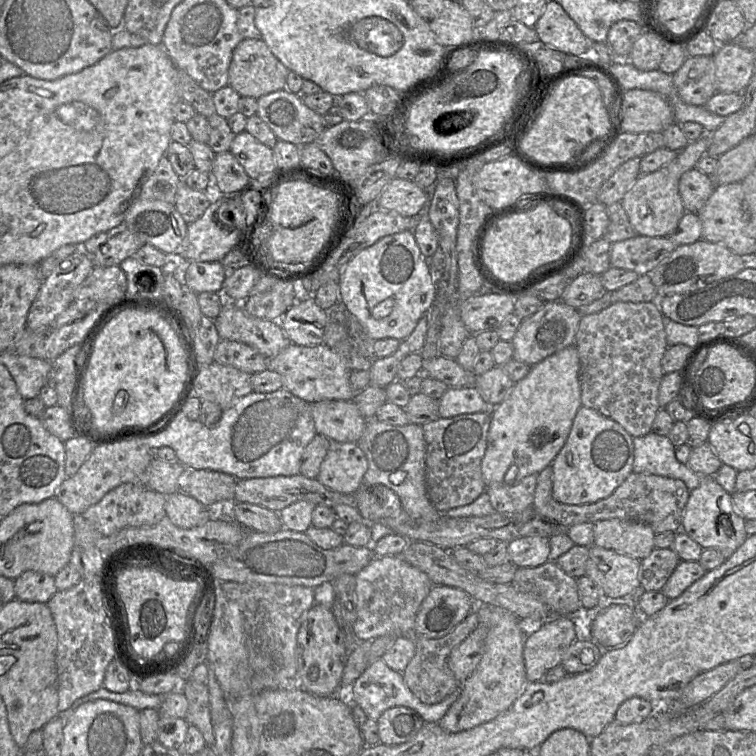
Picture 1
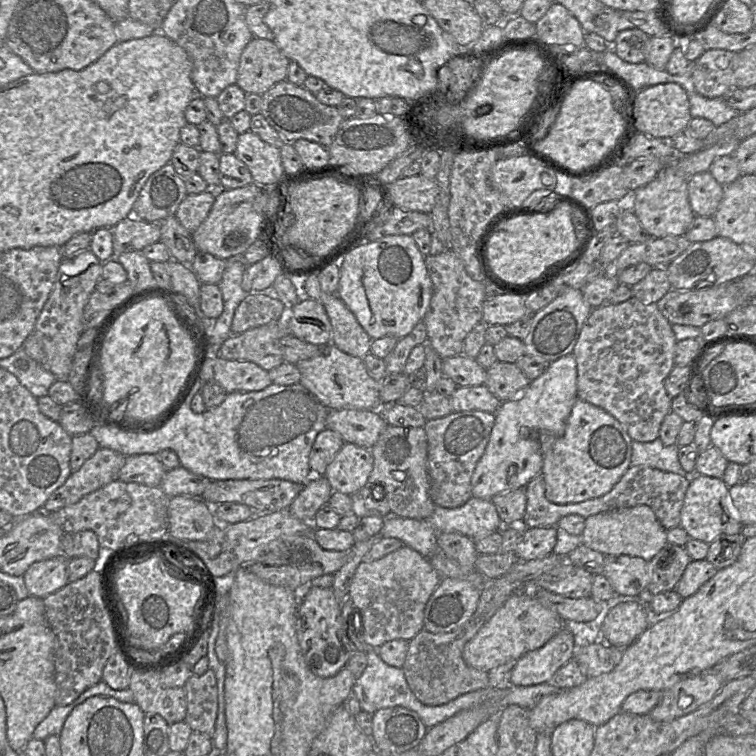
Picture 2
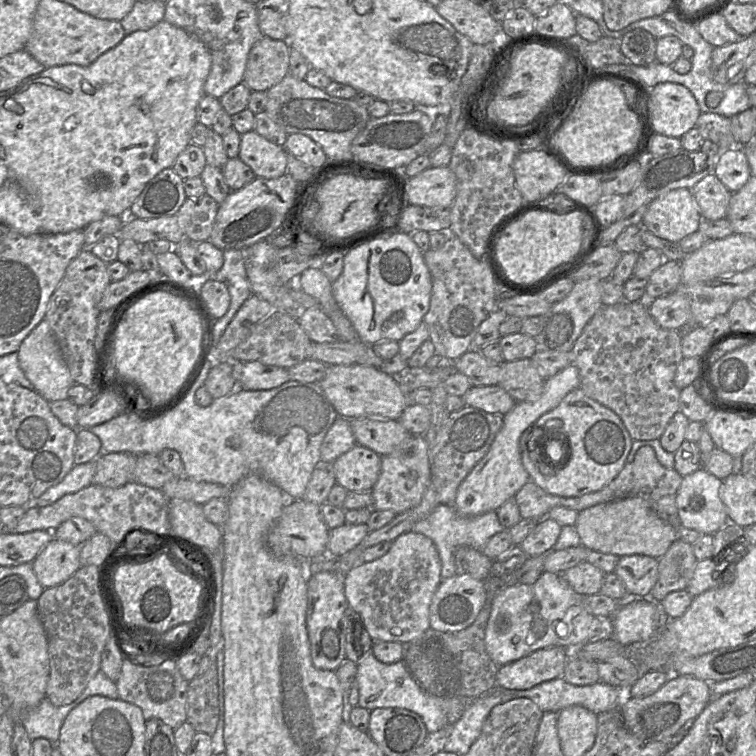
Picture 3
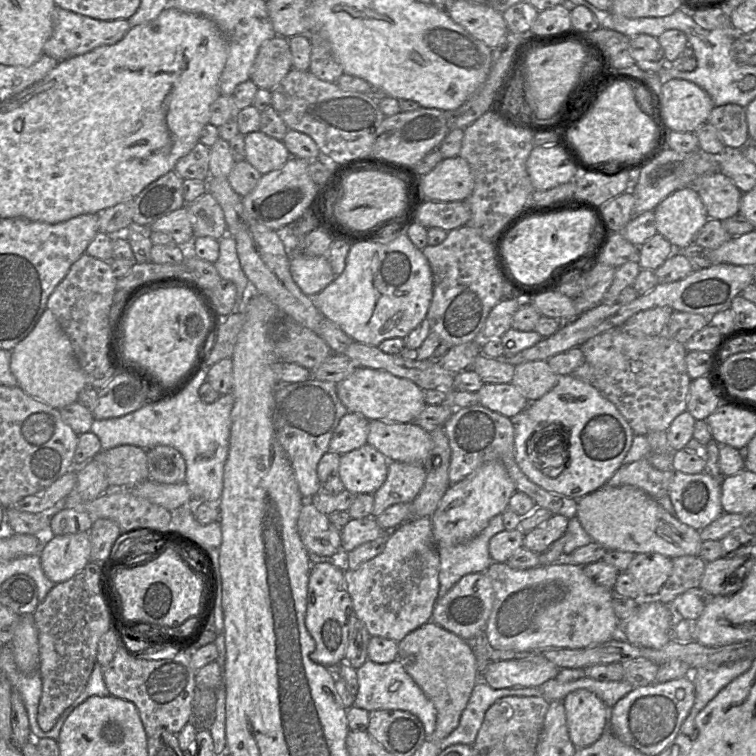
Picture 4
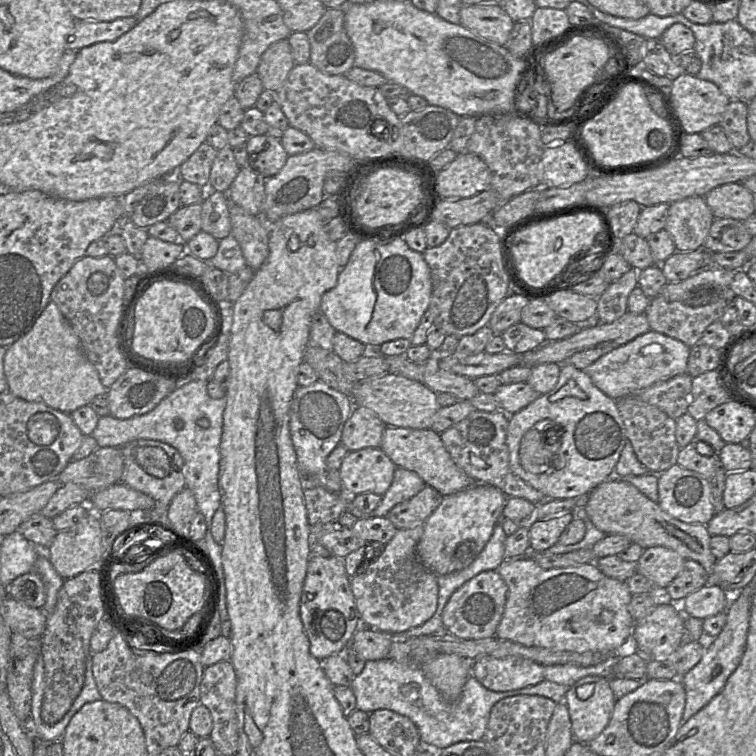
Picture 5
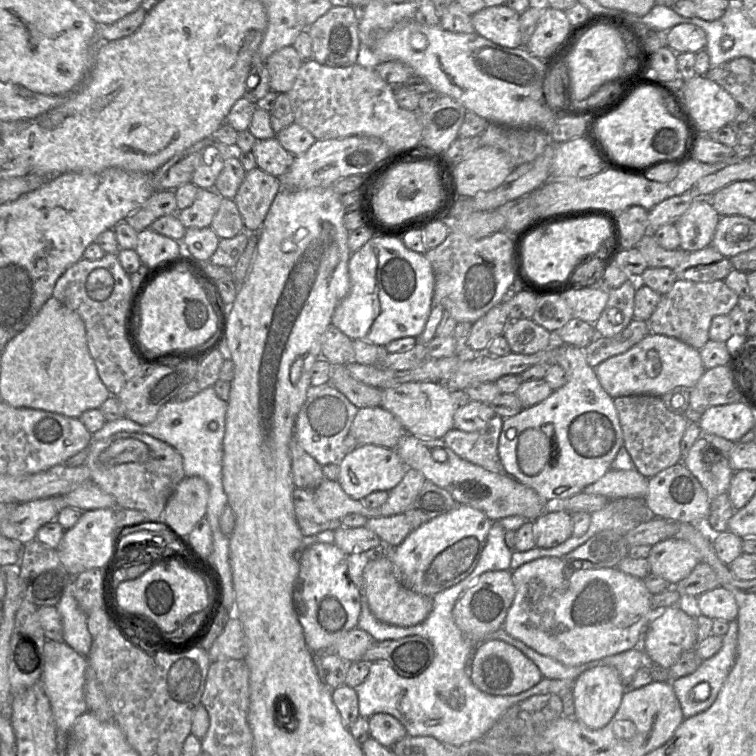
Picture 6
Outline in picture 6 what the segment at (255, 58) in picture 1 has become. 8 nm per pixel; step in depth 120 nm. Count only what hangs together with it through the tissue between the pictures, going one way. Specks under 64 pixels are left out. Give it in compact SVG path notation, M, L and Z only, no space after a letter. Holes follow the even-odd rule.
M285 46L272 53L265 62L271 90L278 94L289 92L303 62L292 46Z

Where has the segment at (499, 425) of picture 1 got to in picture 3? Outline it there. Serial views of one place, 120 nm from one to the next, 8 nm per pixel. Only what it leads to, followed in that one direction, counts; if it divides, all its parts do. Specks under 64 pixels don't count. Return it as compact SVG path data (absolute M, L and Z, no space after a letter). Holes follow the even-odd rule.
M570 364L558 374L546 379L544 392L539 399L517 402L512 410L503 416L503 426L495 436L487 454L474 466L457 490L453 506L460 515L476 516L497 511L530 481L521 458L520 437L522 433L542 415L557 407L569 392L579 387L579 384L579 370L576 365Z

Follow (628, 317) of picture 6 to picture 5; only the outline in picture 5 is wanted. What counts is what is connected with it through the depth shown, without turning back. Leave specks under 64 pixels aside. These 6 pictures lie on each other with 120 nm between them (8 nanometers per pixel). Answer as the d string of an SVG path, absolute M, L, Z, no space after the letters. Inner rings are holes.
M634 268L610 283L608 288L597 298L597 321L612 323L628 312L628 297L637 286L638 271Z

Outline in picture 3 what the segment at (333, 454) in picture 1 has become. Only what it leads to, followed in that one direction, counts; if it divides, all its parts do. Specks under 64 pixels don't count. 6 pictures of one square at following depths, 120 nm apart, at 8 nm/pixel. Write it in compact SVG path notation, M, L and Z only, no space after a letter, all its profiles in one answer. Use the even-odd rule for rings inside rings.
M356 444L333 462L336 483L348 492L372 490L379 478L381 460L373 450Z

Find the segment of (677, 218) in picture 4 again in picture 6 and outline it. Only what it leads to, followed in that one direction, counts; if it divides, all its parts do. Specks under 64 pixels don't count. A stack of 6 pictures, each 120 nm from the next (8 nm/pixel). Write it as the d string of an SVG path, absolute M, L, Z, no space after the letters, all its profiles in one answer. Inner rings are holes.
M709 199L695 200L675 222L680 248L693 252L711 245L720 218Z

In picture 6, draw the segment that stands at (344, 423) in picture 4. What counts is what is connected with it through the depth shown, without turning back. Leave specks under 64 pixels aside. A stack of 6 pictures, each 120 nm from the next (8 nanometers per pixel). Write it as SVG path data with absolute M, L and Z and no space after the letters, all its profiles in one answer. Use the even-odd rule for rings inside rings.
M377 406L360 408L348 434L355 437L359 445L373 444L395 449L406 433L394 414Z

